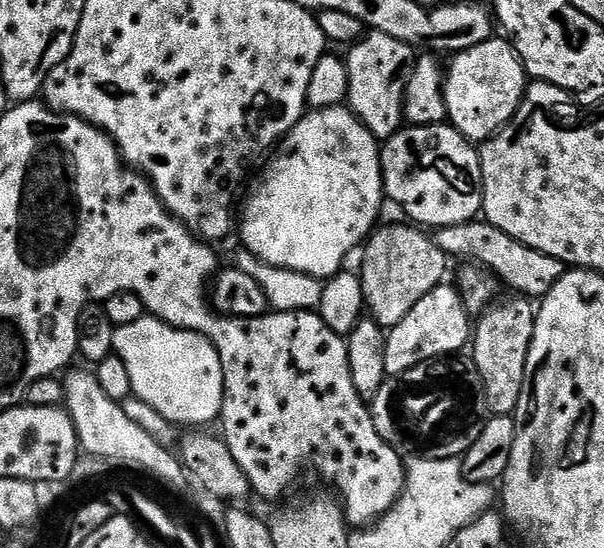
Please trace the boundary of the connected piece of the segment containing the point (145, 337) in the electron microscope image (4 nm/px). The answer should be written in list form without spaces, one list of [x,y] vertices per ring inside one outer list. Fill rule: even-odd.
[[[149,315],[141,317],[136,323],[131,325],[119,325],[114,330],[114,353],[121,359],[128,369],[128,376],[131,379],[131,391],[133,396],[139,397],[144,403],[148,403],[148,407],[156,407],[156,411],[160,415],[164,415],[164,419],[173,423],[175,426],[194,425],[190,427],[206,427],[209,421],[217,422],[222,412],[222,399],[224,396],[224,371],[220,363],[220,355],[216,351],[216,347],[207,337],[202,337],[198,333],[189,333],[183,329],[173,329],[170,325],[165,325],[163,321]]]

